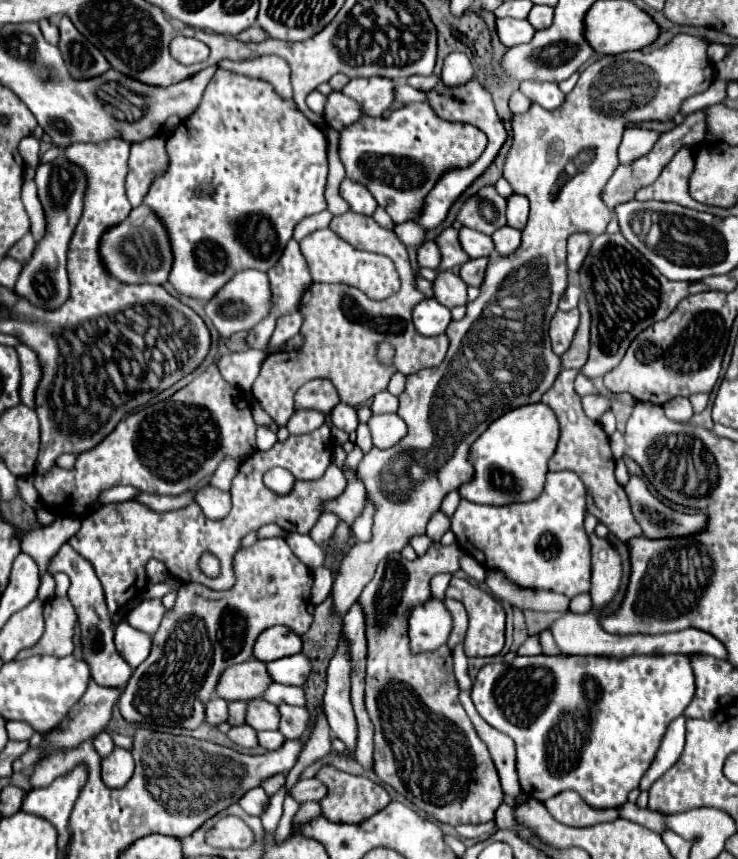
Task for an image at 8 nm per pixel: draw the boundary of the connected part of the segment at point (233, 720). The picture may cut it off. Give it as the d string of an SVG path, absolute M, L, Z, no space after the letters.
M230 702L228 708L230 708L230 718L228 718L228 722L230 722L232 726L240 726L240 724L246 722L246 708L248 708L246 702Z

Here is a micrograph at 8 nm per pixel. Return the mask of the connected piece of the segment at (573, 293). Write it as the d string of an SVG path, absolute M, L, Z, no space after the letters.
M568 284L564 296L560 298L560 310L572 310L578 306L580 300L580 286L578 284Z

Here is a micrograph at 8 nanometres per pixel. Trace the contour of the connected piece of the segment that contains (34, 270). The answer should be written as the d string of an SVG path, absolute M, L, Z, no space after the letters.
M58 156L56 160L48 164L40 164L36 168L36 178L38 186L38 198L44 208L46 216L46 236L36 242L36 248L32 252L32 258L22 266L22 272L16 280L16 294L28 298L32 304L42 306L46 310L54 310L62 306L68 296L70 296L70 282L66 276L66 250L68 242L74 234L74 228L82 216L82 198L86 190L86 176L84 172L66 160L66 156Z

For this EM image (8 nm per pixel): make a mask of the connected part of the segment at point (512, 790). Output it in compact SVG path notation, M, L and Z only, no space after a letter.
M460 690L460 702L462 702L466 714L470 716L470 720L474 724L478 736L486 742L486 746L488 746L488 750L492 754L492 760L496 764L496 770L498 770L498 776L500 776L504 794L508 798L514 798L514 806L522 806L528 796L522 792L520 782L518 782L518 776L516 776L516 746L514 746L514 742L506 734L498 732L496 728L488 726L482 720L482 716L478 714L478 710L472 704L470 690Z

